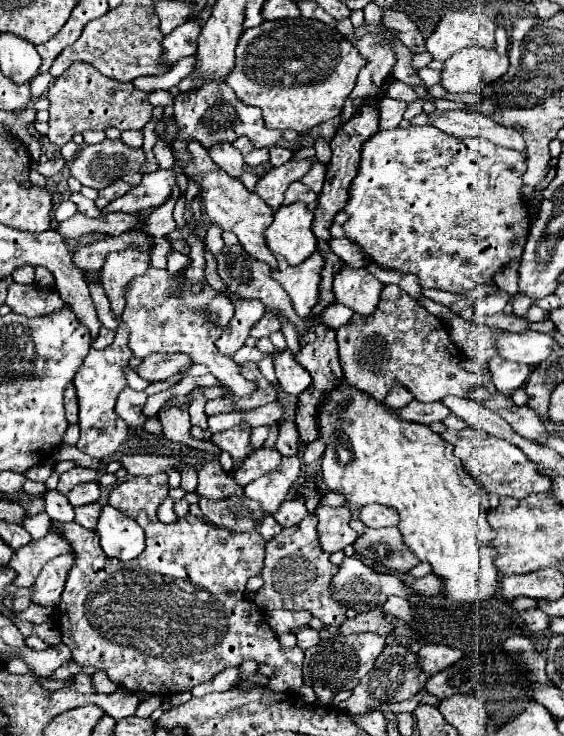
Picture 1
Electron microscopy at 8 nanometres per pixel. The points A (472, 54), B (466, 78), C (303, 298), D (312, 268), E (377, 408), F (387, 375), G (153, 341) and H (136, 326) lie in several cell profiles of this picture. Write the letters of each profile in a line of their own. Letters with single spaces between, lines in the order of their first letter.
A B
C D
E
F
G H

